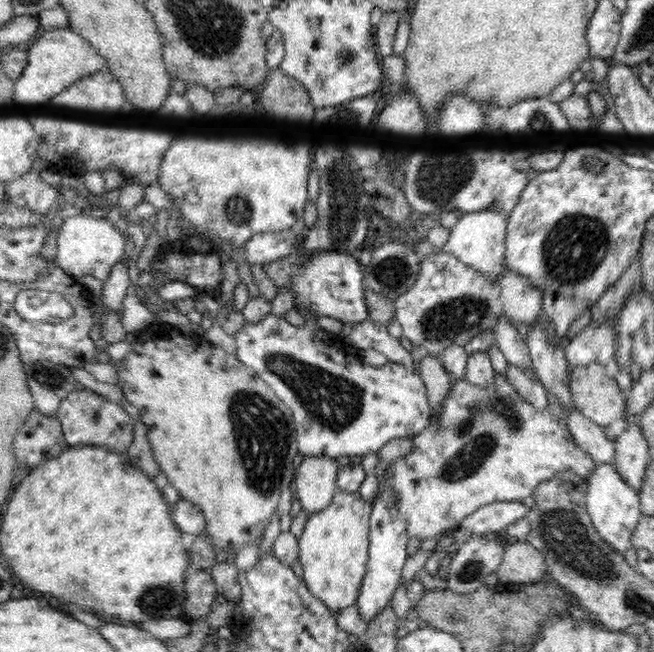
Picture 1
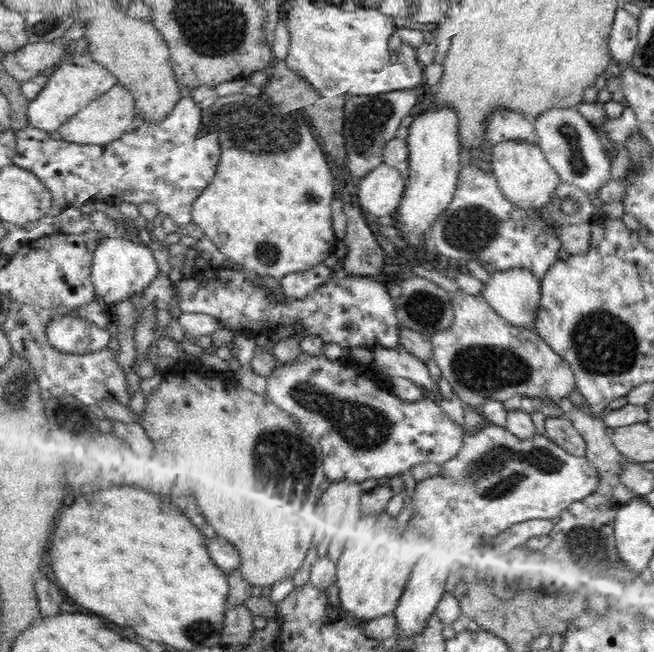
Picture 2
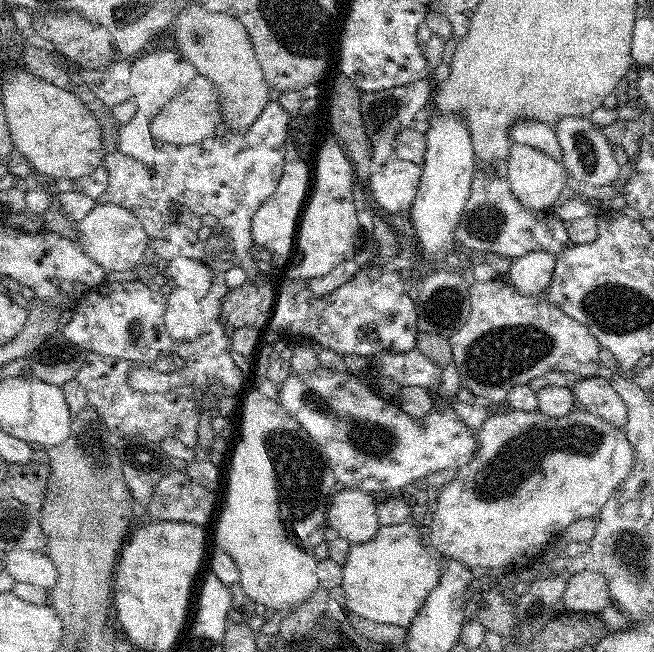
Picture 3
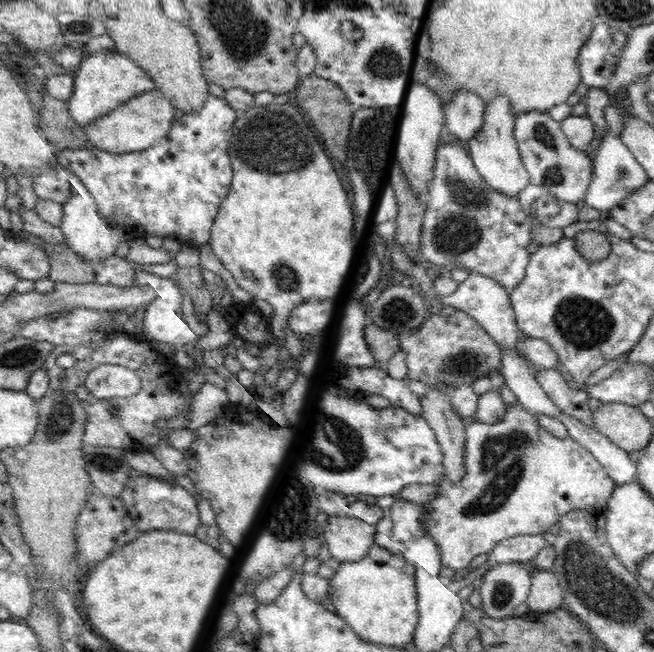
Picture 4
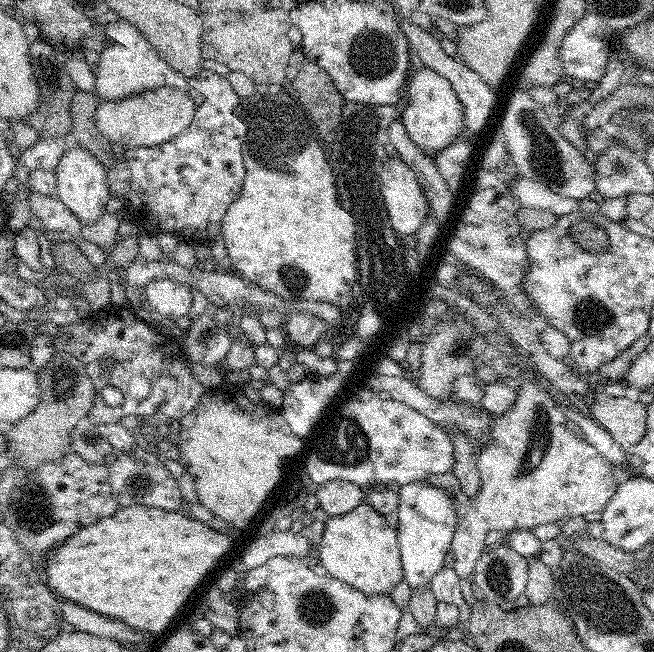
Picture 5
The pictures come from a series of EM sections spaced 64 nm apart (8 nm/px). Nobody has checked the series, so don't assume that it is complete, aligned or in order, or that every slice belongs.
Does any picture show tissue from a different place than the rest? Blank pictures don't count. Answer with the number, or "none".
none

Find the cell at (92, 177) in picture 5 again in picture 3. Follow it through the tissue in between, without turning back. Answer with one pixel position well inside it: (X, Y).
(114, 237)

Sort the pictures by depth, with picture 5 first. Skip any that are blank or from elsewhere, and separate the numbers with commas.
5, 4, 1, 2, 3

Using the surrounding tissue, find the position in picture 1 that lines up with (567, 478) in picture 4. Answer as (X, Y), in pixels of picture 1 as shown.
(544, 449)

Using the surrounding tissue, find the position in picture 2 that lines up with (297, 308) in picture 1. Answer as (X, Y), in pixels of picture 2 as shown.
(328, 338)

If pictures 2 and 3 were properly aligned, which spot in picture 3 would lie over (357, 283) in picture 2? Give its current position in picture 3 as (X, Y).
(379, 283)

